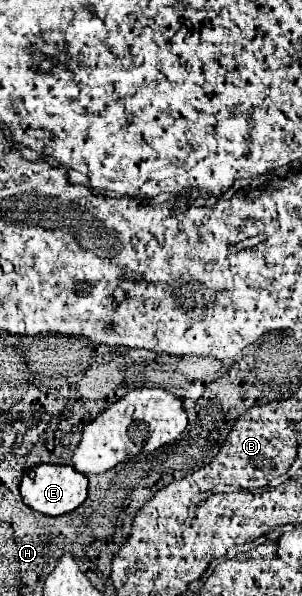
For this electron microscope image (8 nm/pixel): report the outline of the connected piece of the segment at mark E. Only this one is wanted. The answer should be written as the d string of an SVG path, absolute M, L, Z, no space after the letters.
M39 464L39 466L35 466L35 478L23 476L19 490L21 490L23 502L29 508L33 508L41 514L59 516L59 514L67 514L67 512L75 510L87 498L87 478L83 474L79 474L73 466Z

